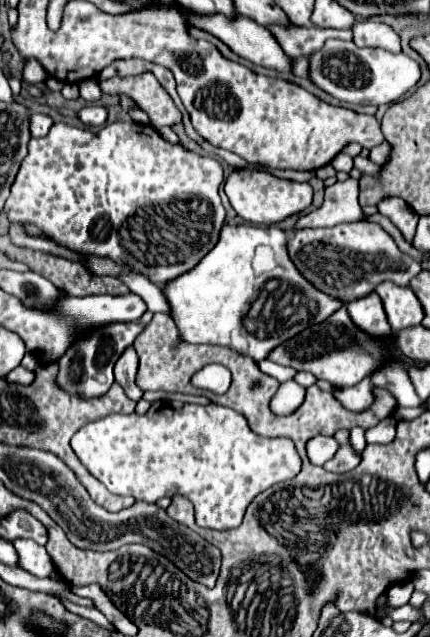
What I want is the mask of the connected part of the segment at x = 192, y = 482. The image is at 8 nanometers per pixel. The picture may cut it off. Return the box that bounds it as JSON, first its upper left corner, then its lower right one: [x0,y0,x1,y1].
[71,403,301,529]

